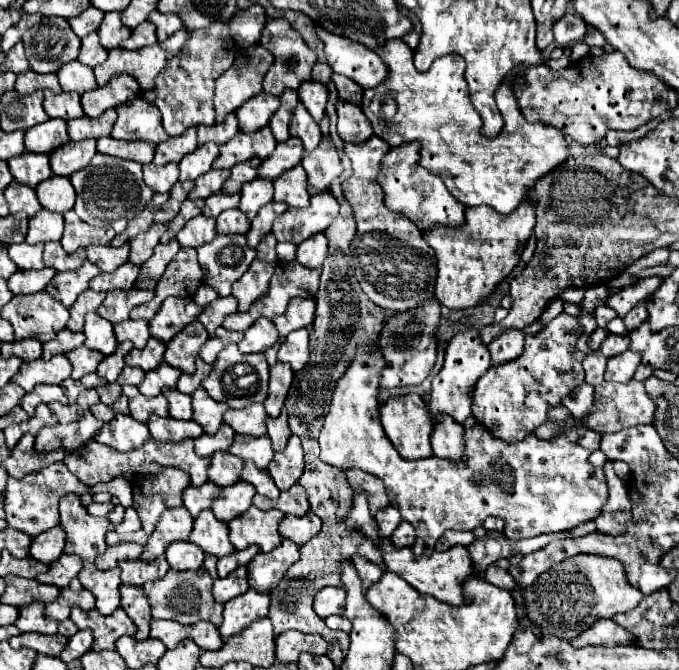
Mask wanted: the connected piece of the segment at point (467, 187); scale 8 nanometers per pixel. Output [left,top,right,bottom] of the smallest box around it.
[362,40,568,214]

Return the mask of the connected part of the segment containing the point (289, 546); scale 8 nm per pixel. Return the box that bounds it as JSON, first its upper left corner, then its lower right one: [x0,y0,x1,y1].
[248,540,298,594]

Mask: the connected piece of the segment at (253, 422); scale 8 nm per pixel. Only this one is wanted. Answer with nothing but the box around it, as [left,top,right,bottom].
[224,404,268,436]

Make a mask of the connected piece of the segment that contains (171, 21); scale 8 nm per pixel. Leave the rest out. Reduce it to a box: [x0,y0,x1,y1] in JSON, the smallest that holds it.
[148,10,184,42]

